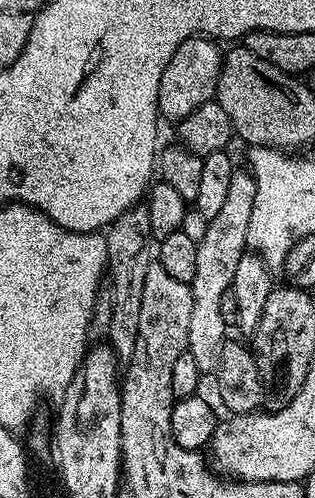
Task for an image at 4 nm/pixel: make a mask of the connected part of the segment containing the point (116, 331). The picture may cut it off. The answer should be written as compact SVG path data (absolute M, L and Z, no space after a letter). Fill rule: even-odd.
M133 206L108 225L106 254L106 280L113 292L110 330L106 340L115 352L117 361L127 362L136 349L138 340L138 313L142 310L142 289L146 287L146 270L150 270L154 263L154 237L150 230L147 207Z

